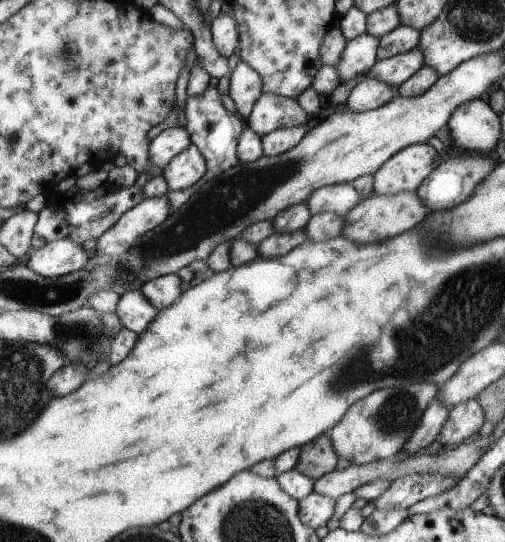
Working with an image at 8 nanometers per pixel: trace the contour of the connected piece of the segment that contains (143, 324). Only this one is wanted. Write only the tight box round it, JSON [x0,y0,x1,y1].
[115,289,158,334]

